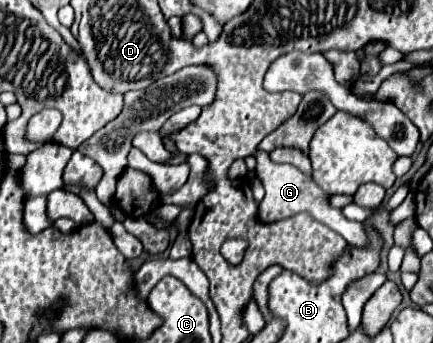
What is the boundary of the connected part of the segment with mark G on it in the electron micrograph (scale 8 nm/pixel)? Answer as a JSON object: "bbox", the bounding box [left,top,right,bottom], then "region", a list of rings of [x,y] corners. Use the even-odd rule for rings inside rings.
{"bbox":[255,150,365,246],"region":[[[261,150],[255,152],[255,160],[257,160],[257,170],[259,170],[259,180],[263,182],[265,192],[267,192],[267,196],[261,200],[259,212],[257,212],[257,216],[263,224],[273,224],[273,222],[279,222],[279,220],[285,220],[285,218],[305,212],[305,214],[313,216],[315,220],[327,224],[331,230],[341,234],[347,242],[353,242],[355,246],[361,246],[365,242],[365,234],[359,232],[359,230],[363,230],[363,224],[351,222],[341,214],[341,210],[331,208],[327,204],[327,196],[315,186],[313,180],[305,178],[303,172],[299,172],[297,167],[291,164],[273,164],[269,153]]]}

